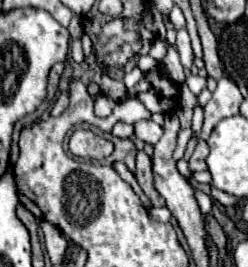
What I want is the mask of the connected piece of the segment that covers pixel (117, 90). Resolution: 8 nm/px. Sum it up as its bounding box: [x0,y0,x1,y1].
[100,75,126,103]

